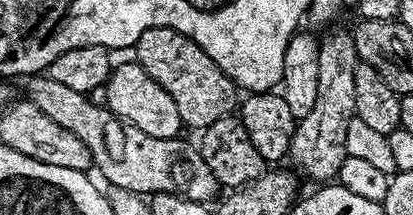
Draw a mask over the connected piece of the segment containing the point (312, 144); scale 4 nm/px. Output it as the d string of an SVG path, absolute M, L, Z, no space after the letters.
M330 29L324 39L320 39L319 52L319 80L317 81L317 95L315 104L307 116L299 119L297 130L291 140L288 161L293 161L313 184L329 184L334 181L347 157L345 141L347 128L356 115L355 108L355 68L358 64L357 45L352 33L346 30Z

